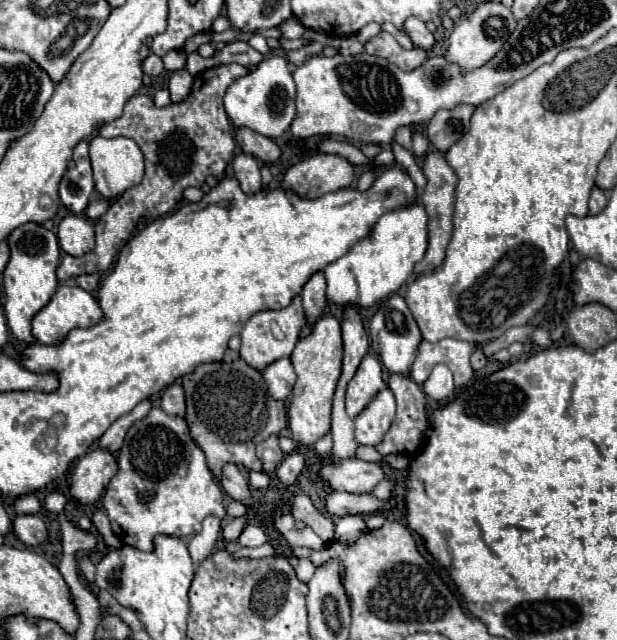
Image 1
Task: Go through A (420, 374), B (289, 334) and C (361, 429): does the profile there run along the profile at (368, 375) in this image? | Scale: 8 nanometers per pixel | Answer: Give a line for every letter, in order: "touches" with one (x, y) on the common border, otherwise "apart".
A: apart
B: apart
C: touches (370, 402)

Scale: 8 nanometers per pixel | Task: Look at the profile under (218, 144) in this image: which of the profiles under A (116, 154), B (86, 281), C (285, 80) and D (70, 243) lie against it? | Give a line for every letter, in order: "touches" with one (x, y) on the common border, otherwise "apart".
A: touches (140, 152)
B: touches (87, 274)
C: touches (224, 95)
D: touches (89, 250)

